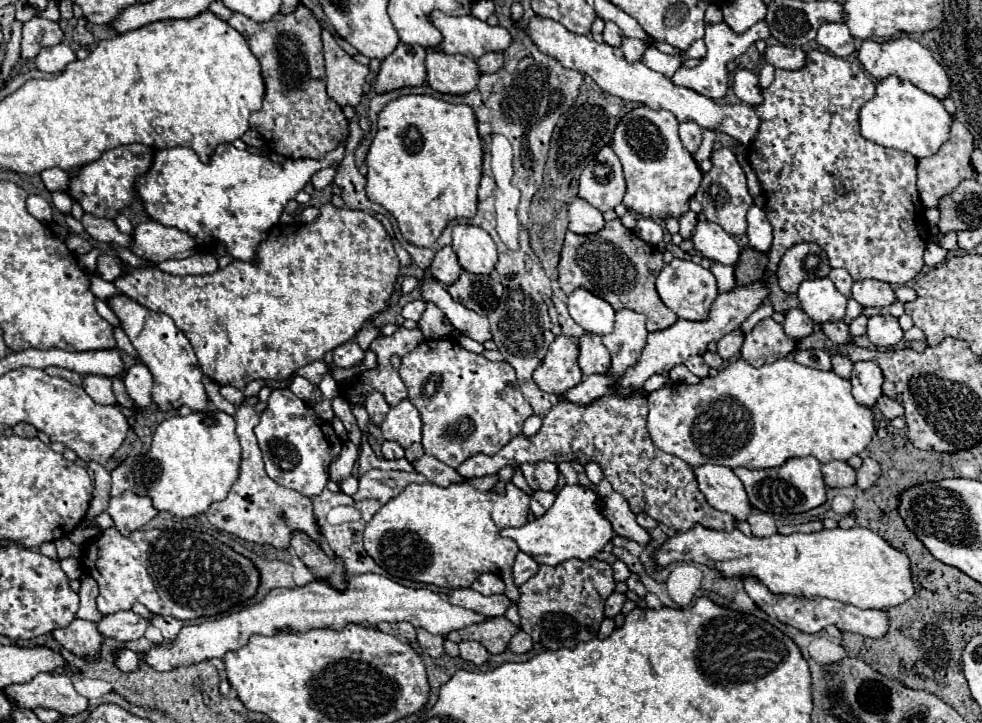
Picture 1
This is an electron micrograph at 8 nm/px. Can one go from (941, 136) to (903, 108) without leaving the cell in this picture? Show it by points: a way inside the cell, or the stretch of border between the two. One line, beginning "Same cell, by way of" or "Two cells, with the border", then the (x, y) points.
Same cell, by way of (933, 134)

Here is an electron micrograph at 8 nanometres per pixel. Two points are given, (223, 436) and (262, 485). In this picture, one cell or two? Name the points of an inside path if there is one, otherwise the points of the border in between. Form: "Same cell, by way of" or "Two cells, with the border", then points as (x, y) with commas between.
Two cells, with the border (210, 507), (210, 504), (226, 499), (228, 492), (232, 489), (232, 484), (236, 482), (238, 477), (241, 446), (238, 436), (236, 436), (233, 416)

